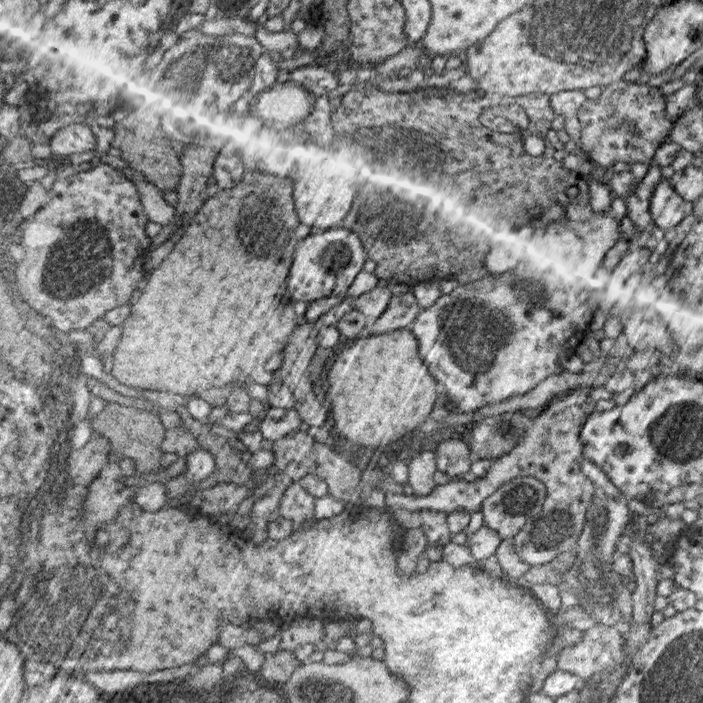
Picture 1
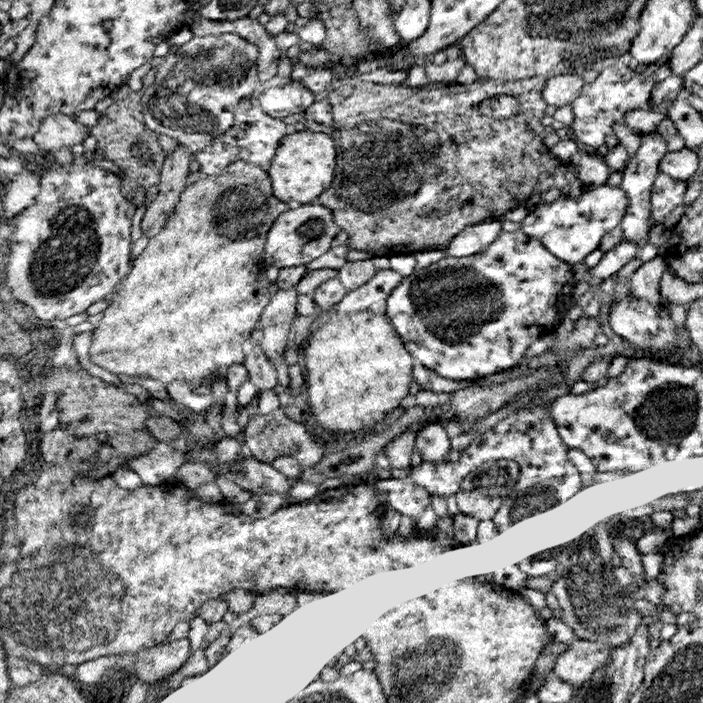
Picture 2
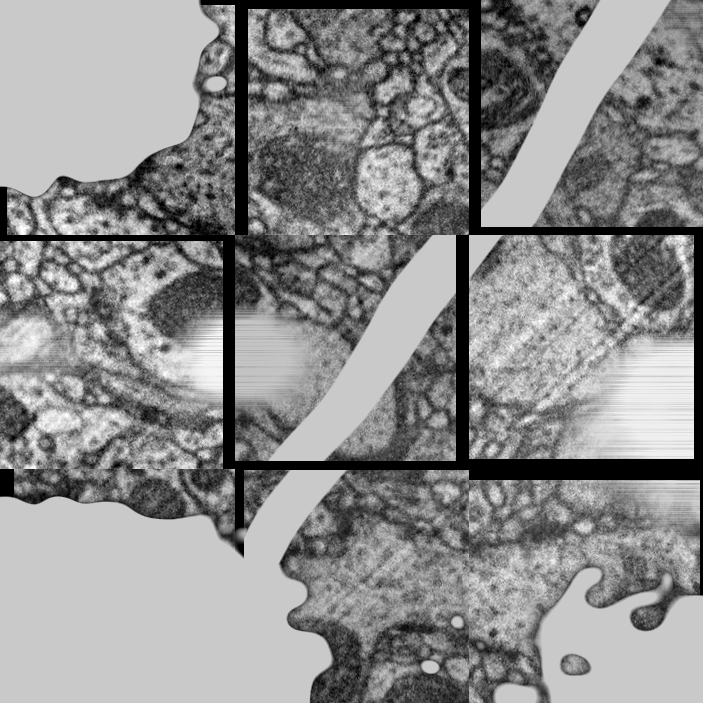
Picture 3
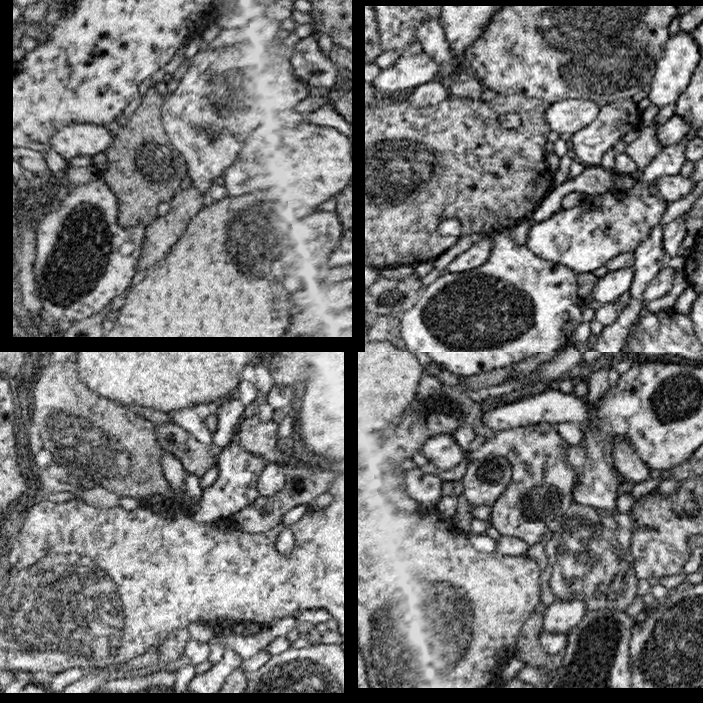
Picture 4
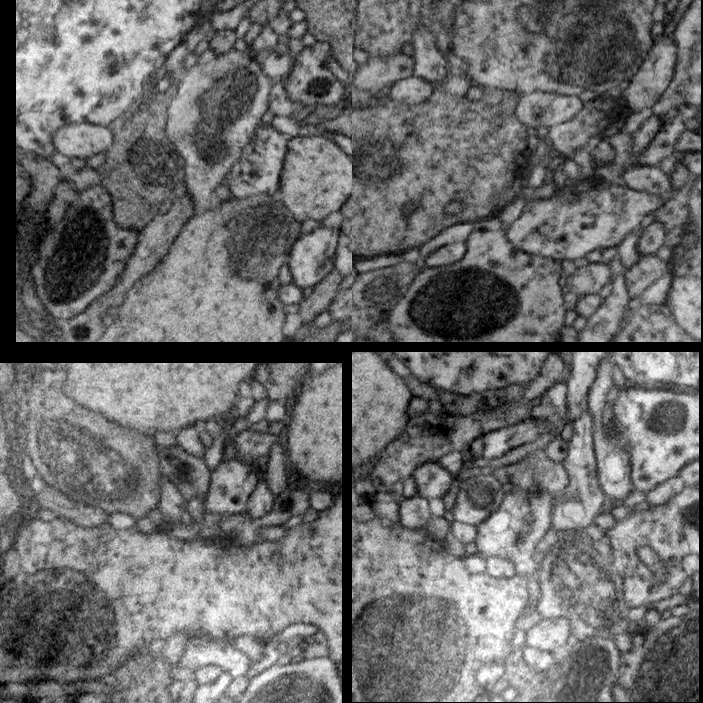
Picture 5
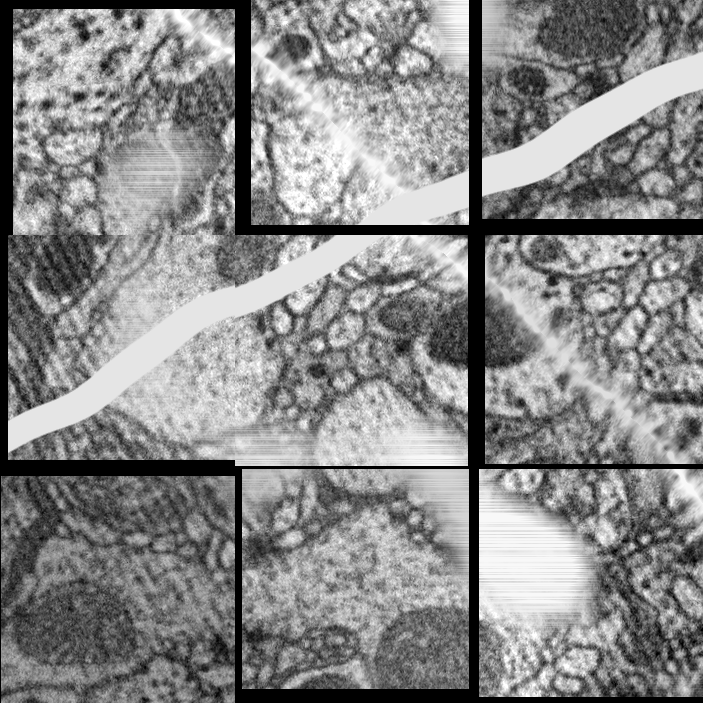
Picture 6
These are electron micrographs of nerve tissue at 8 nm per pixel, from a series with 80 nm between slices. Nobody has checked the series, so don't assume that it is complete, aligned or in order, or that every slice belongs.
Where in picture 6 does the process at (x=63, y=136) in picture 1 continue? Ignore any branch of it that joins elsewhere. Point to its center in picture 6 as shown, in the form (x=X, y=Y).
(x=67, y=148)

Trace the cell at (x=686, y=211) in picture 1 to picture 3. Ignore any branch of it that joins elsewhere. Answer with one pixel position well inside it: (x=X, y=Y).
(x=17, y=214)

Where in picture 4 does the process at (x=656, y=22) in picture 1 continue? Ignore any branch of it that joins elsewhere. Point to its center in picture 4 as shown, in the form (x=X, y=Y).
(x=682, y=58)

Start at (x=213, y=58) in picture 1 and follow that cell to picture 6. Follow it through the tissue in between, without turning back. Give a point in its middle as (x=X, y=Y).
(x=208, y=116)

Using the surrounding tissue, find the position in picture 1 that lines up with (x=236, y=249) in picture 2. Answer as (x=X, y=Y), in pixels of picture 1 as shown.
(x=258, y=276)

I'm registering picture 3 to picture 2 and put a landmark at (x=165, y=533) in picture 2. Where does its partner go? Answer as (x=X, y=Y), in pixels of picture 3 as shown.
(x=546, y=576)

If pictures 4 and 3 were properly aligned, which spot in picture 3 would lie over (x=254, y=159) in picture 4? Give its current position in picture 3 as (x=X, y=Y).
(x=460, y=163)

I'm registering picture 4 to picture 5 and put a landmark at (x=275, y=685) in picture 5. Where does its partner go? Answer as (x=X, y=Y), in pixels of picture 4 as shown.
(x=279, y=671)

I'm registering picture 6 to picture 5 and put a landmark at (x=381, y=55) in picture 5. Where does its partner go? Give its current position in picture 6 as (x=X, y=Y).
(x=377, y=20)

